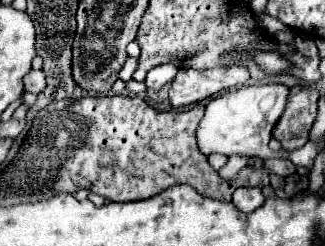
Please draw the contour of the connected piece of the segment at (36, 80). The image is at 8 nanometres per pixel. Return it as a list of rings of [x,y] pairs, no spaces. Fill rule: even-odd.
[[[30,70],[24,76],[24,90],[26,92],[40,94],[44,88],[46,88],[46,80],[44,80],[44,72],[42,70]]]

